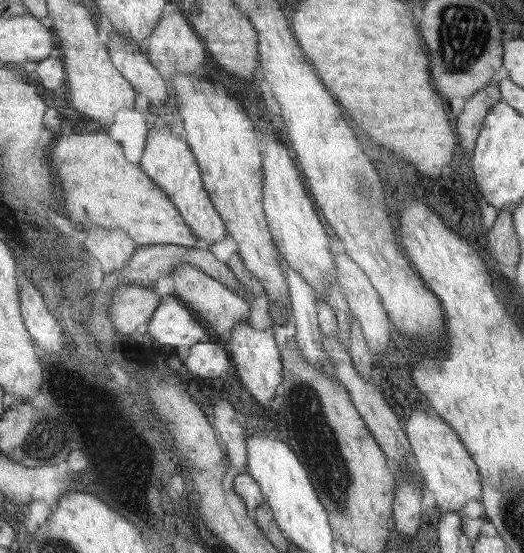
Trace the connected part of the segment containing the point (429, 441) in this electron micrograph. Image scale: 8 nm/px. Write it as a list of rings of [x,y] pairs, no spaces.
[[[415,408],[411,416],[405,420],[403,430],[409,440],[413,458],[417,460],[421,482],[429,492],[433,492],[441,514],[461,512],[469,500],[479,500],[479,496],[483,496],[483,482],[479,482],[479,490],[477,490],[477,476],[481,474],[477,474],[479,468],[475,468],[473,464],[475,460],[471,458],[471,454],[467,454],[467,448],[461,442],[461,438],[441,416],[433,420],[429,418],[425,408],[421,410]]]

